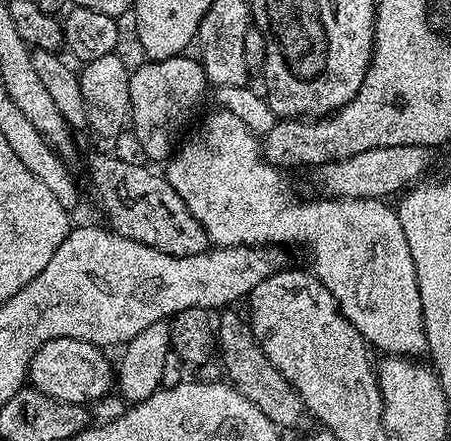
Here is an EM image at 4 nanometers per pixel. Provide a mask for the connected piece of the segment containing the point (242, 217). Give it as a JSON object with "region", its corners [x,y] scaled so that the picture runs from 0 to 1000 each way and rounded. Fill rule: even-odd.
{"region":[[[486,245],[472,249],[446,281],[443,297],[426,315],[419,311],[368,367],[375,417],[395,444],[404,444],[404,463],[412,463],[430,499],[448,508],[463,551],[494,562],[601,560],[621,553],[612,549],[667,549],[692,583],[690,619],[736,664],[767,726],[794,744],[818,787],[834,791],[836,785],[851,807],[922,812],[938,805],[949,773],[936,726],[936,676],[927,671],[918,580],[909,580],[909,553],[900,553],[900,526],[891,526],[885,483],[871,469],[867,476],[858,456],[838,449],[707,444],[685,458],[645,458],[647,431],[630,406],[636,401],[590,365],[579,315],[559,304],[537,272],[510,263],[510,254]]]}

